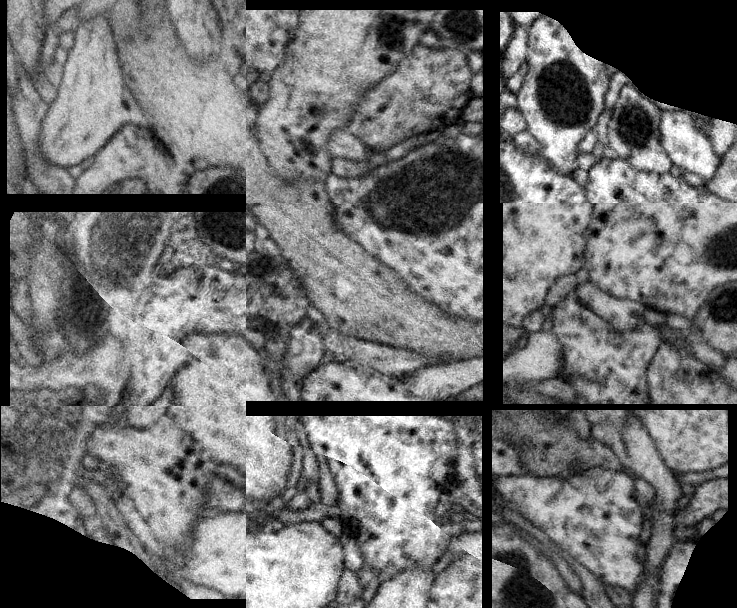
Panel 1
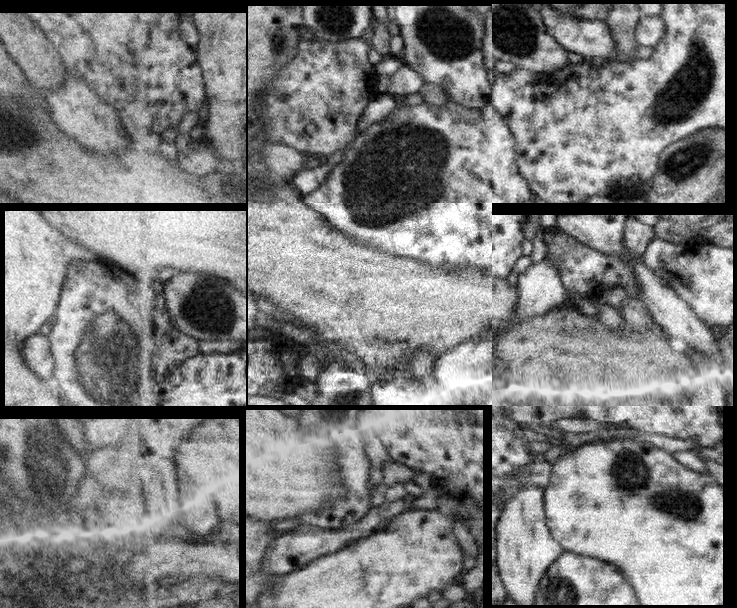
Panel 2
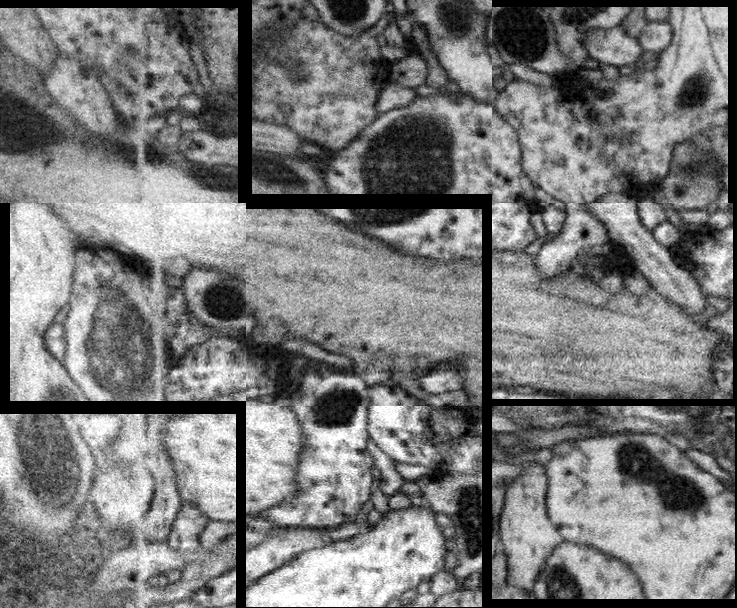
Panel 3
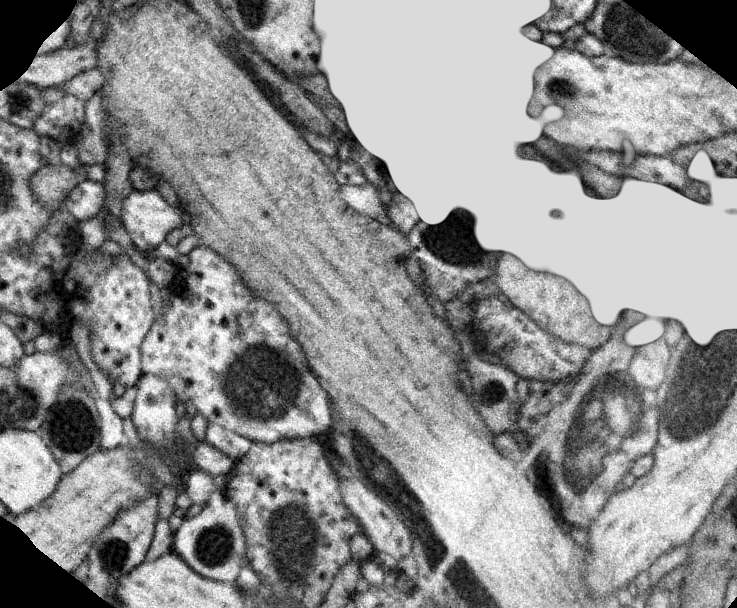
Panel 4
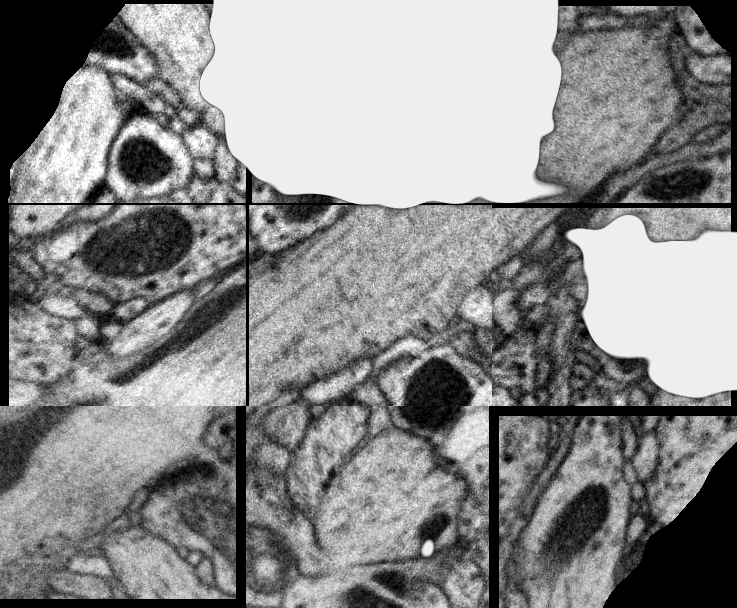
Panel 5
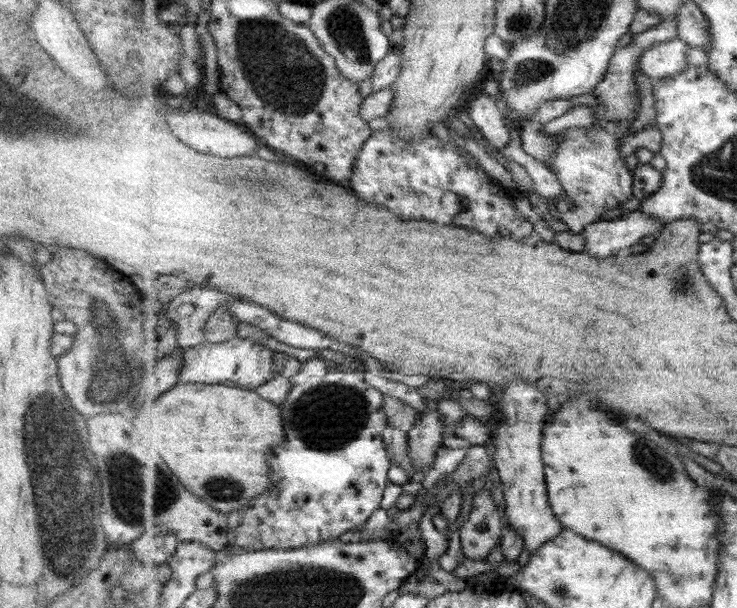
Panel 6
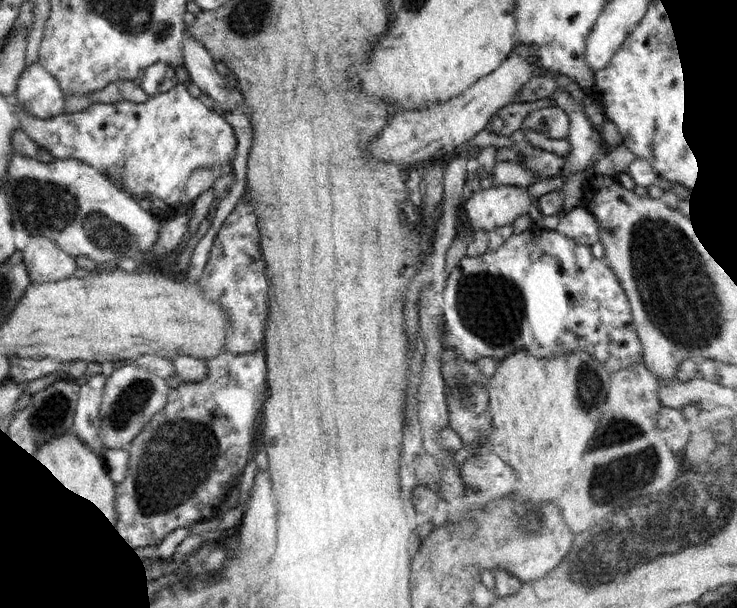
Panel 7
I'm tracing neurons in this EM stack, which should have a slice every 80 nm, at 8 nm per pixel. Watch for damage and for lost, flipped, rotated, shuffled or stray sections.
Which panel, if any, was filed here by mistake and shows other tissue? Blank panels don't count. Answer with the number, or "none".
none

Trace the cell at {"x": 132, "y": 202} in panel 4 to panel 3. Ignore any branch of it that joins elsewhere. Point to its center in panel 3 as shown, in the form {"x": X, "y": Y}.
{"x": 583, "y": 231}

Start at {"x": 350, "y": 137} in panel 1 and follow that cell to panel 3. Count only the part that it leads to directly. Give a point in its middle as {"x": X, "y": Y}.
{"x": 203, "y": 148}

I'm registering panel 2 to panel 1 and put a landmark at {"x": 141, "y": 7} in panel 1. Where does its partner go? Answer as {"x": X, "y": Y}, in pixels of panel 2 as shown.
{"x": 34, "y": 147}

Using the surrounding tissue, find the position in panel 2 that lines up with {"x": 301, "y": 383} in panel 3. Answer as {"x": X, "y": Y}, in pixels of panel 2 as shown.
{"x": 305, "y": 378}

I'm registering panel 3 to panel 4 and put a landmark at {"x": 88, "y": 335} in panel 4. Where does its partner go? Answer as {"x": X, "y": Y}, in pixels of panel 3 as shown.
{"x": 561, "y": 115}

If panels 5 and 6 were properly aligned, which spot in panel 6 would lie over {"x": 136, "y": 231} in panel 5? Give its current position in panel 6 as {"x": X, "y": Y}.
{"x": 290, "y": 55}

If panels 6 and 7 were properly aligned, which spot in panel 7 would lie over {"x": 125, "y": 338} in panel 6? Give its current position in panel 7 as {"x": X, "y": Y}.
{"x": 480, "y": 523}

